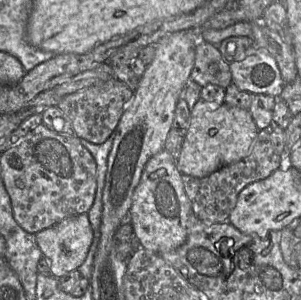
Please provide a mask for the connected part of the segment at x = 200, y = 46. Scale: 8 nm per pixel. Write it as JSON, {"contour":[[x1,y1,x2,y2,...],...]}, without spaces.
{"contour":[[201,37,195,46,195,62,190,79,201,87,214,84,226,89,233,83,230,63,222,57,218,46]]}

